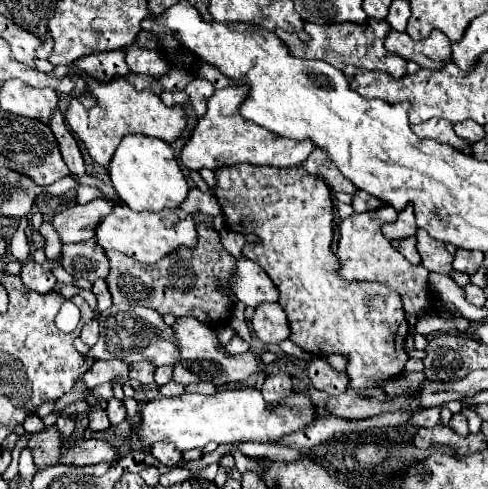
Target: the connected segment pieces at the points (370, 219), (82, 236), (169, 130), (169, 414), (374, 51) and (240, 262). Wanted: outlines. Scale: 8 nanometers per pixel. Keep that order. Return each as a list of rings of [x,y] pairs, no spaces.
[[[381,205],[379,209],[353,213],[351,217],[341,219],[339,221],[339,241],[337,241],[337,251],[335,251],[335,255],[339,259],[337,273],[343,279],[365,279],[365,281],[383,283],[385,287],[389,287],[401,295],[407,313],[423,317],[425,311],[435,307],[435,299],[433,299],[433,295],[429,295],[429,283],[427,283],[429,271],[423,269],[423,265],[409,263],[383,237],[383,233],[381,233],[383,221],[395,221],[395,217],[397,217],[395,207]]]
[[[95,199],[87,205],[77,205],[61,213],[55,213],[53,227],[59,233],[61,243],[87,241],[93,237],[91,225],[97,225],[99,217],[105,217],[107,213],[111,213],[111,203]]]
[[[84,73],[81,76],[87,80],[89,93],[97,99],[97,105],[91,109],[85,109],[83,103],[77,97],[73,97],[71,105],[65,113],[65,121],[69,123],[71,131],[85,143],[89,155],[99,165],[107,167],[107,161],[111,159],[113,151],[117,149],[121,137],[125,137],[129,133],[145,133],[151,137],[159,137],[167,143],[173,143],[177,137],[181,137],[185,123],[187,123],[185,111],[181,105],[167,107],[159,95],[155,95],[149,89],[137,91],[125,77],[113,77],[109,81],[95,81],[93,77]]]
[[[243,387],[243,389],[221,389],[215,395],[199,395],[199,393],[183,393],[179,397],[155,397],[141,405],[141,423],[137,427],[137,437],[143,445],[153,447],[159,441],[171,441],[179,451],[189,451],[189,449],[203,449],[209,441],[215,443],[239,443],[239,441],[257,441],[257,443],[267,443],[275,441],[283,435],[289,435],[293,431],[299,431],[301,427],[309,425],[315,419],[313,413],[313,403],[305,395],[289,397],[283,401],[283,405],[277,405],[273,411],[267,411],[263,395],[253,389],[253,387]]]
[[[371,21],[369,25],[355,25],[355,23],[339,23],[339,25],[313,25],[313,23],[305,23],[305,31],[309,33],[309,43],[299,41],[295,35],[289,35],[281,29],[275,31],[275,35],[289,47],[289,51],[297,57],[305,57],[305,59],[323,59],[327,63],[331,63],[337,69],[345,69],[347,65],[357,65],[363,69],[379,69],[389,73],[391,77],[399,79],[407,73],[407,61],[403,57],[399,57],[397,53],[391,53],[385,49],[383,45],[383,37],[387,37],[387,29],[391,29],[385,21]]]
[[[245,255],[237,259],[237,269],[229,279],[229,289],[237,295],[239,301],[251,307],[279,299],[279,291],[269,279],[269,275],[255,261],[249,261]]]

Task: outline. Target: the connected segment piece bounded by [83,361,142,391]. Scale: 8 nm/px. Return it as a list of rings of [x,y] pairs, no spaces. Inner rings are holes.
[[[95,361],[93,367],[83,375],[83,381],[87,387],[97,387],[101,383],[107,383],[117,375],[123,385],[130,385],[136,391],[142,389],[142,384],[129,379],[129,367],[123,361]],[[141,388],[141,389],[140,389]]]

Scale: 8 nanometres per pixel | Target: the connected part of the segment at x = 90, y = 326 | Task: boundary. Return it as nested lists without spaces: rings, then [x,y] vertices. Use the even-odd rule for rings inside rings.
[[[91,319],[89,323],[83,325],[83,329],[81,329],[81,339],[83,339],[83,343],[87,343],[89,347],[93,347],[95,341],[97,341],[97,337],[99,337],[99,325],[97,325],[97,319]]]

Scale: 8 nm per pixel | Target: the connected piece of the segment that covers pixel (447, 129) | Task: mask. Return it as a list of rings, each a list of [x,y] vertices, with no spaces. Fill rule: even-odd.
[[[431,119],[425,123],[413,125],[413,133],[421,139],[435,139],[439,143],[447,143],[459,151],[463,151],[469,145],[465,139],[457,137],[453,131],[453,125],[449,121],[443,121],[443,119]]]

